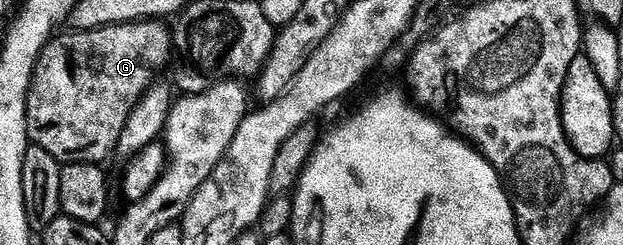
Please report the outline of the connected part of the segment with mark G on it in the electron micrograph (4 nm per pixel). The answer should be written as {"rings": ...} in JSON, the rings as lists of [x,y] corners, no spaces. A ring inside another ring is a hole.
{"rings":[[[152,20],[149,22],[132,22],[129,26],[106,26],[100,30],[77,30],[74,32],[60,33],[52,37],[47,43],[39,58],[35,62],[35,75],[31,78],[31,90],[27,94],[27,136],[32,143],[35,142],[51,158],[56,158],[59,164],[70,164],[72,162],[90,162],[92,164],[106,163],[106,158],[114,151],[116,152],[119,145],[119,138],[122,136],[122,130],[133,112],[134,106],[138,104],[140,98],[152,83],[153,76],[151,73],[159,69],[173,58],[173,34],[170,29],[167,30],[162,21]]]}

